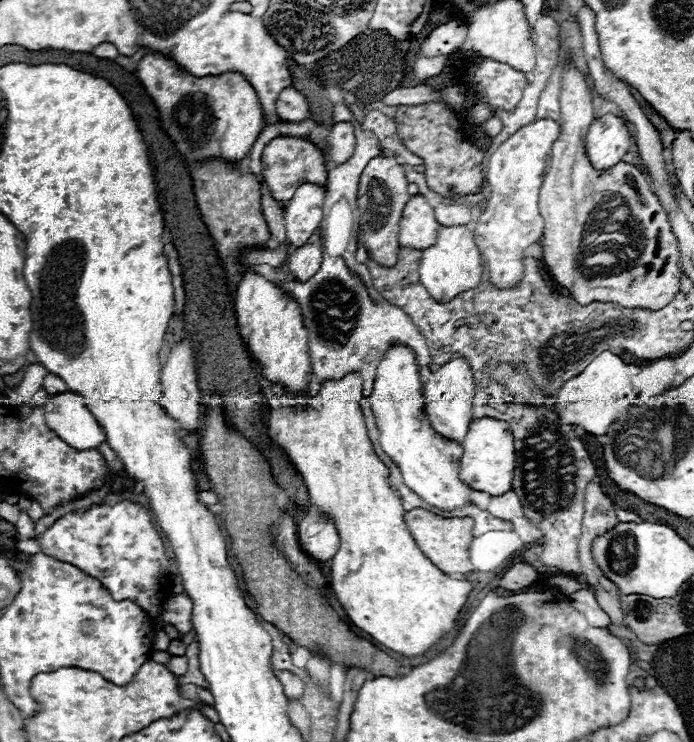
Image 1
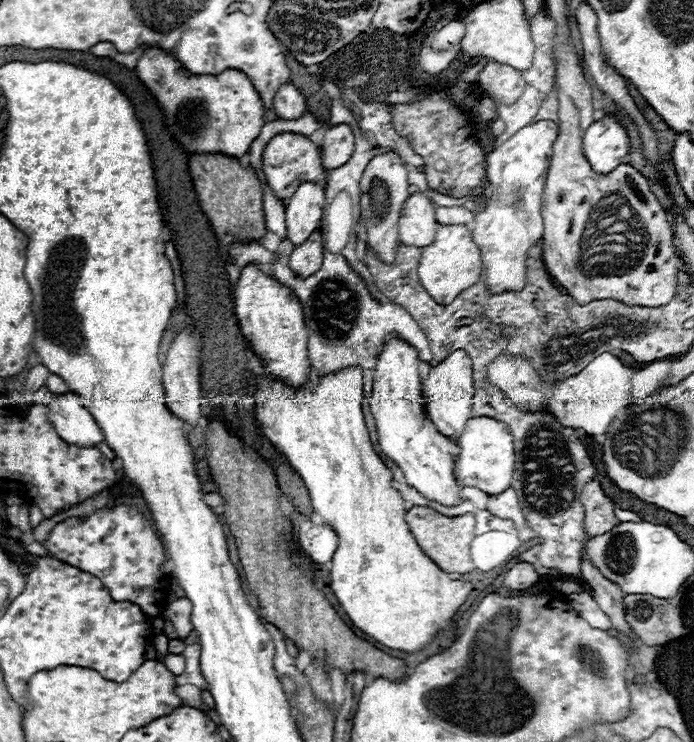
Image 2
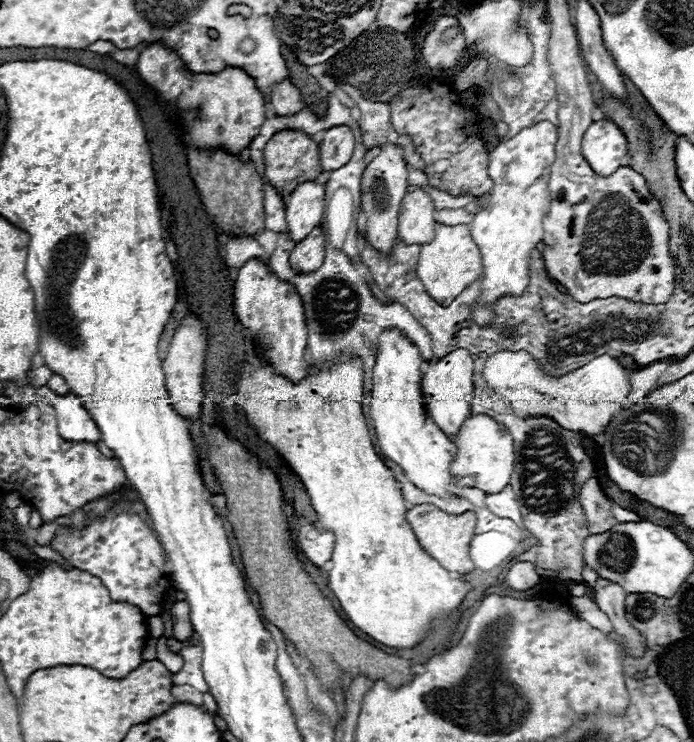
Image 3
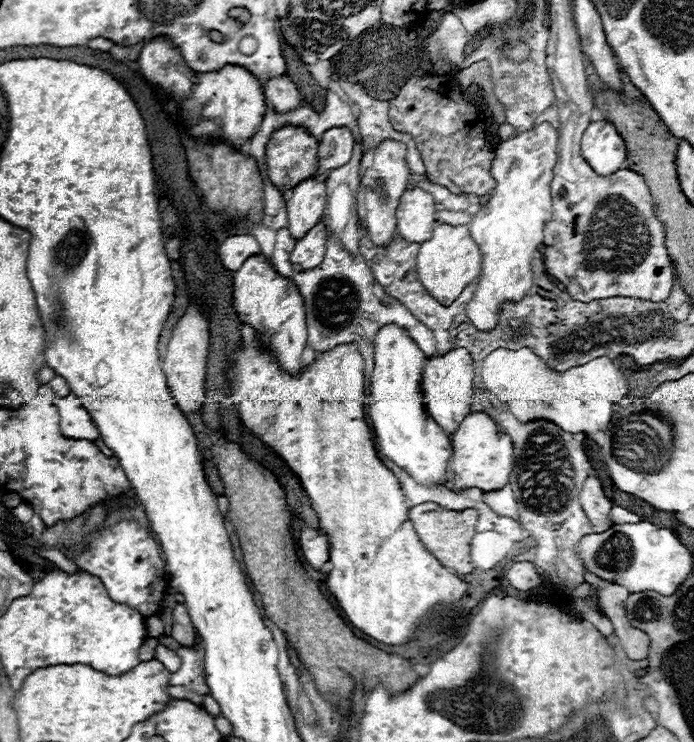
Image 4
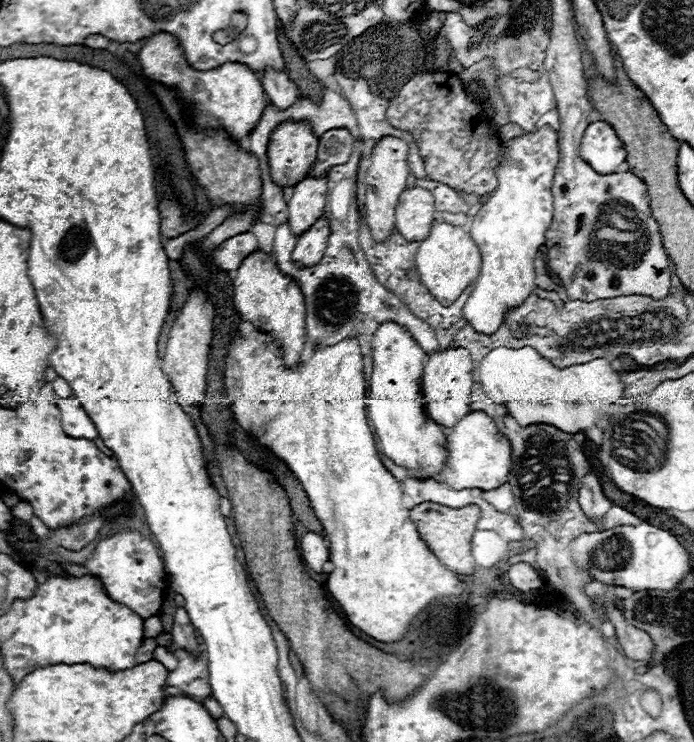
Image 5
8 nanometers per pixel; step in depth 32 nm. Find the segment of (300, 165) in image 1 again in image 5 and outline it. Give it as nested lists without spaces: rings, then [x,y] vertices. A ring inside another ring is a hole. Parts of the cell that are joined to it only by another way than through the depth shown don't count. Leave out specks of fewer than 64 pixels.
[[[282,122],[270,136],[268,142],[268,162],[270,162],[270,176],[272,182],[280,188],[296,186],[300,180],[310,176],[310,170],[316,162],[316,150],[318,150],[318,138],[312,134],[310,124],[306,122]]]

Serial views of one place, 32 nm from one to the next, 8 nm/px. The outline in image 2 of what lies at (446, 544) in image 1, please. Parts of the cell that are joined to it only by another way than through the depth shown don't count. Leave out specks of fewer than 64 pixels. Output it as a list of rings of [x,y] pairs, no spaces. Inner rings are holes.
[[[412,508],[406,512],[406,524],[410,532],[414,534],[418,546],[424,550],[428,558],[432,558],[444,572],[448,574],[468,574],[474,570],[474,564],[470,560],[470,542],[474,538],[474,516],[464,514],[464,516],[442,516],[432,508]]]

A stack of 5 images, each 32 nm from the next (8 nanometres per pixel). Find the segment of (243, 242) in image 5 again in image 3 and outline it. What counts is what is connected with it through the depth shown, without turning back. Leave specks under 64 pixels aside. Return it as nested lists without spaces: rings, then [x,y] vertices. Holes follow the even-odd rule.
[[[234,238],[226,242],[224,256],[226,256],[226,264],[234,268],[242,268],[252,258],[262,260],[262,262],[270,260],[270,256],[264,252],[264,248],[254,238]]]

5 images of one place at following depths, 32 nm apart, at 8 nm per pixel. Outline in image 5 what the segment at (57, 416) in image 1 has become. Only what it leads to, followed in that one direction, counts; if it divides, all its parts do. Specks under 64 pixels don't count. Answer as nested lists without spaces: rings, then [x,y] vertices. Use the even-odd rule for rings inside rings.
[[[62,400],[58,404],[60,416],[62,416],[62,430],[70,438],[86,438],[94,440],[98,438],[98,430],[92,424],[90,416],[82,410],[82,406],[76,400]]]

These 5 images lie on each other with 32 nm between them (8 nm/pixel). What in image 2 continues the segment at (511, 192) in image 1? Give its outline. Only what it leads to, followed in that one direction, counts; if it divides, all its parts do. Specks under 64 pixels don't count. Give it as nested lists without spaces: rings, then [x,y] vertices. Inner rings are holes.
[[[540,120],[518,130],[488,156],[486,178],[494,190],[486,208],[474,220],[472,236],[482,252],[486,284],[492,292],[518,290],[524,286],[526,250],[542,238],[544,222],[540,214],[540,198],[556,138],[558,124],[552,120]]]

